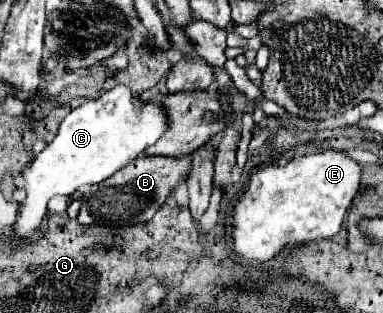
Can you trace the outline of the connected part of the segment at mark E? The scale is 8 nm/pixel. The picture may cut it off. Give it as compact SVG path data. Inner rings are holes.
M316 150L312 154L290 160L286 166L266 166L252 174L252 180L238 200L232 214L232 238L234 252L244 260L266 262L274 258L286 244L304 244L322 238L334 238L344 222L344 216L360 192L360 176L362 170L354 158L338 150Z

